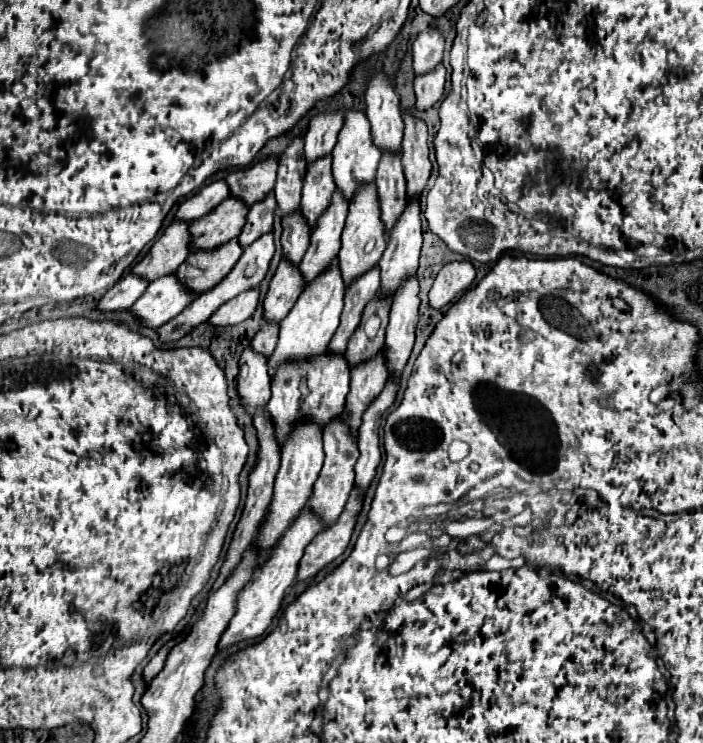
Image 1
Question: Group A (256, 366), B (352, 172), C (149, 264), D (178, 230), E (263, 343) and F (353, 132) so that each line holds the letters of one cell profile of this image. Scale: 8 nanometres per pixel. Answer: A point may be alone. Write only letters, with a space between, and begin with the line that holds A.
A
B F
C D
E

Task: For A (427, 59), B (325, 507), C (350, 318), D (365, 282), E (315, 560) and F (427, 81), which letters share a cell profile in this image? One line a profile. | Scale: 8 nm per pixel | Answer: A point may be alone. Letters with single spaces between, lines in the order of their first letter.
A
B
C D
E
F

